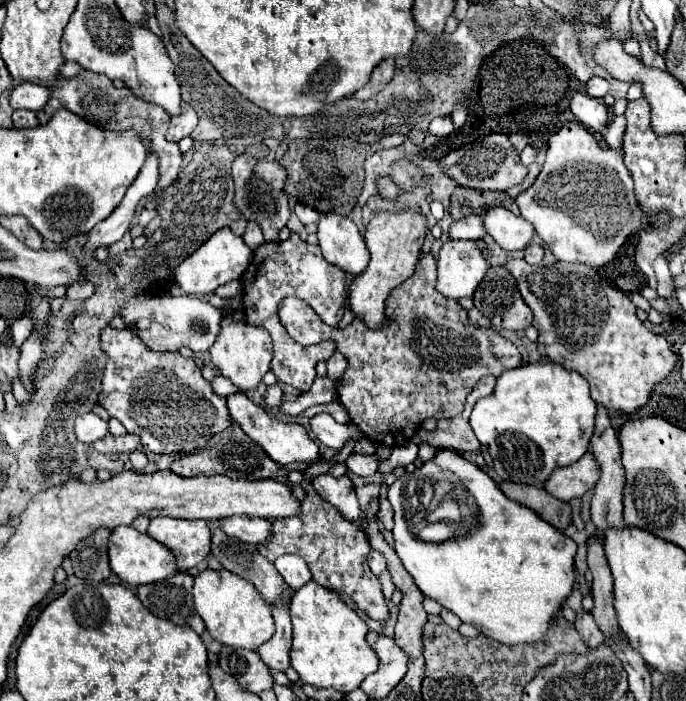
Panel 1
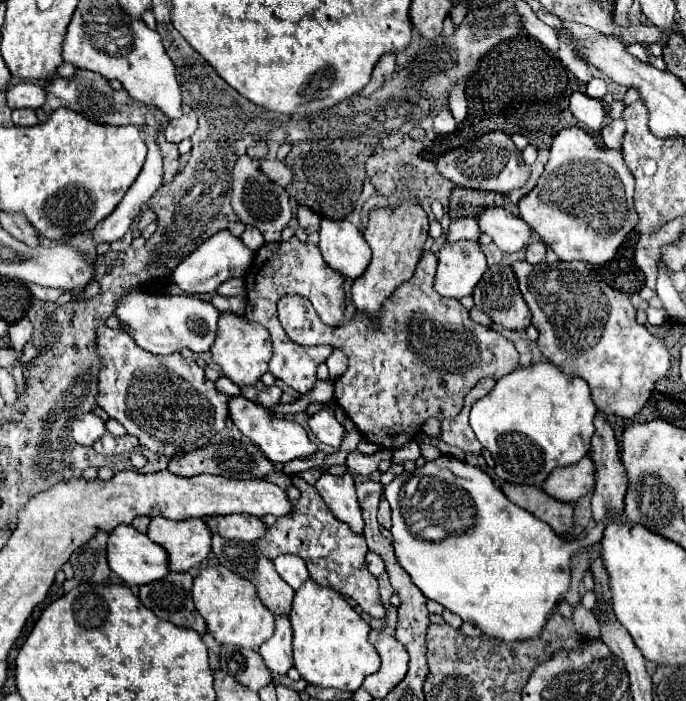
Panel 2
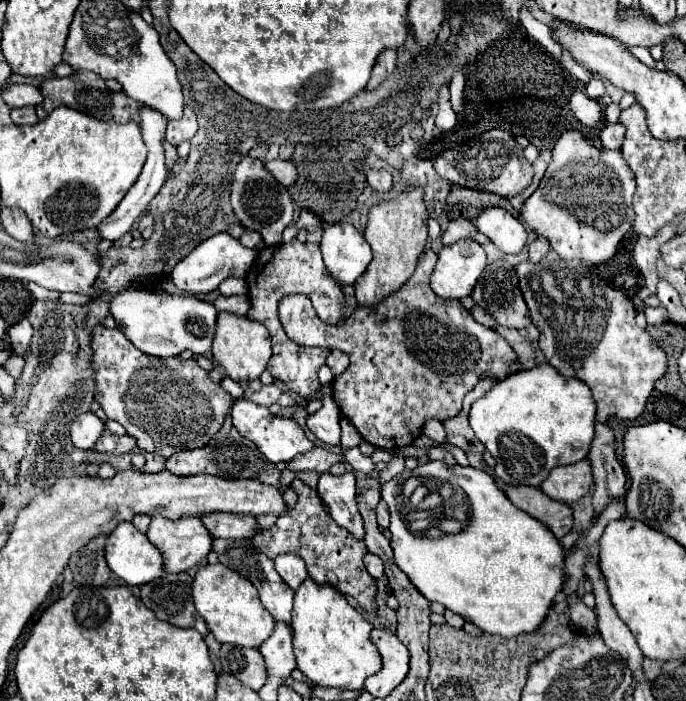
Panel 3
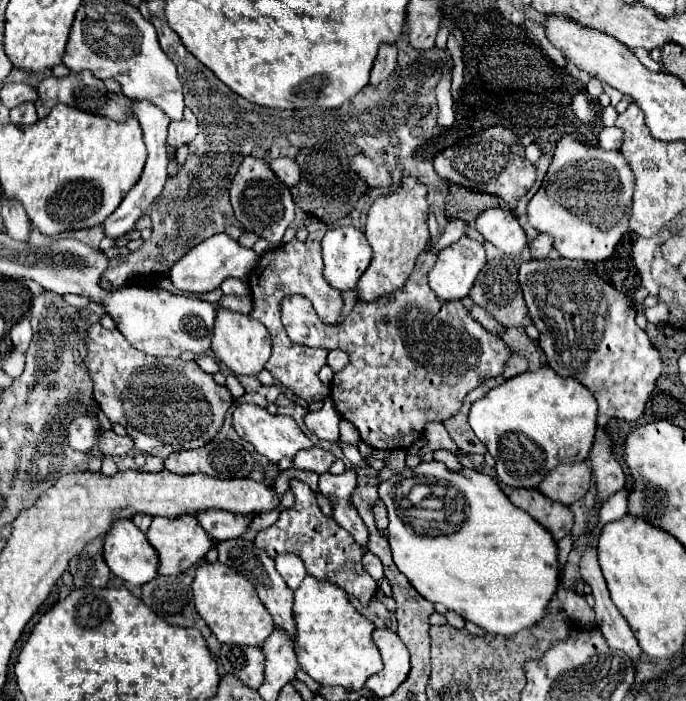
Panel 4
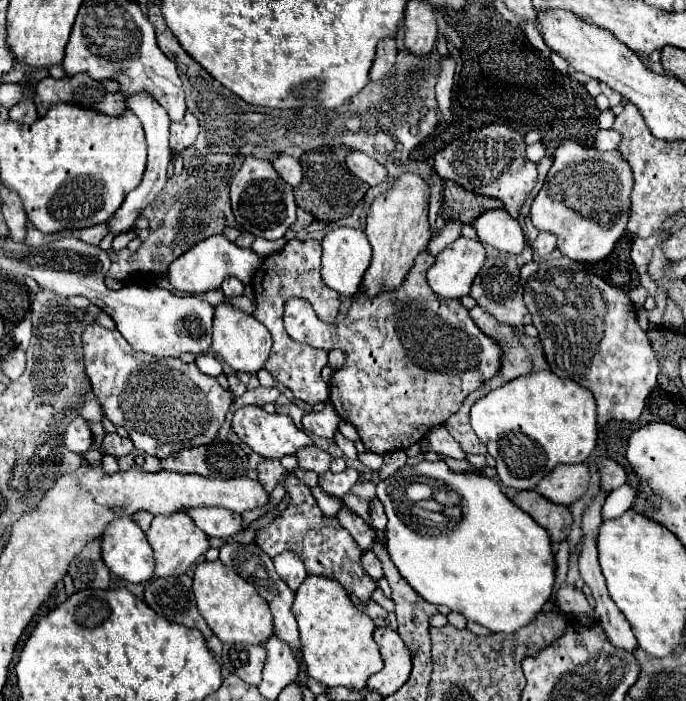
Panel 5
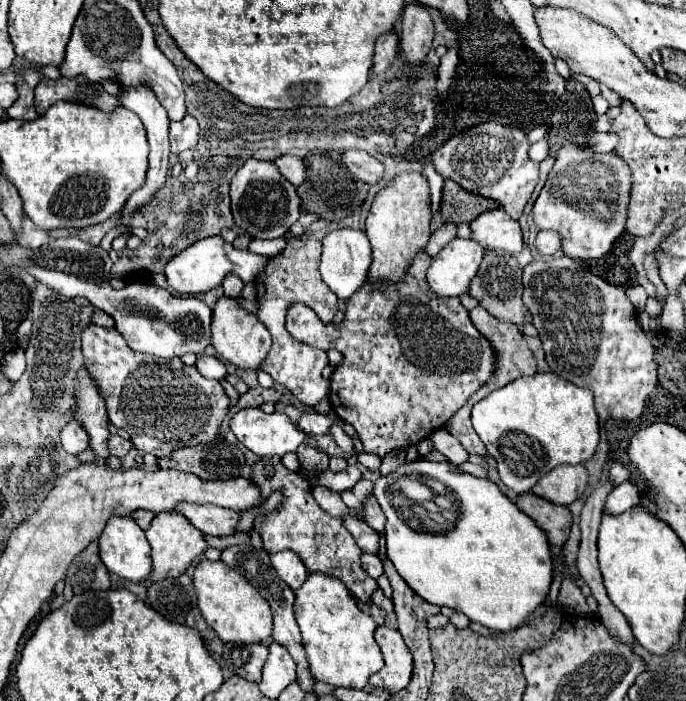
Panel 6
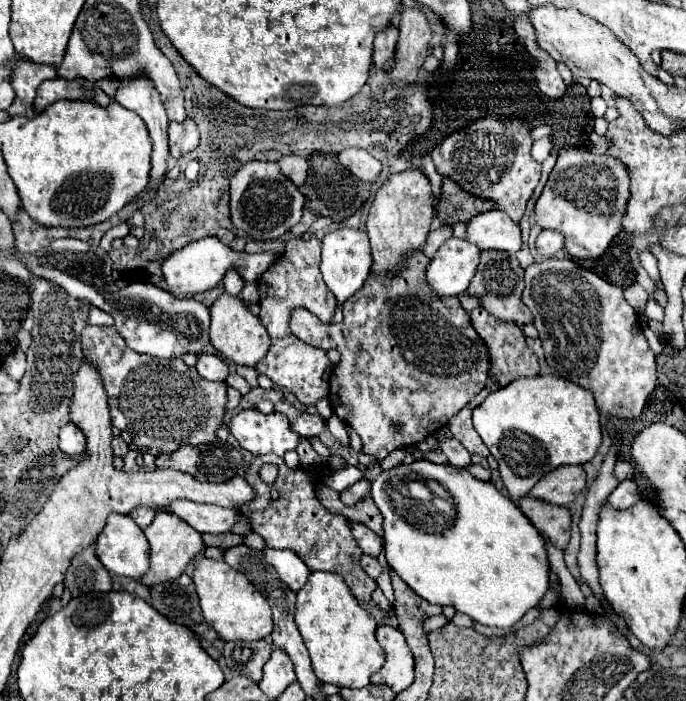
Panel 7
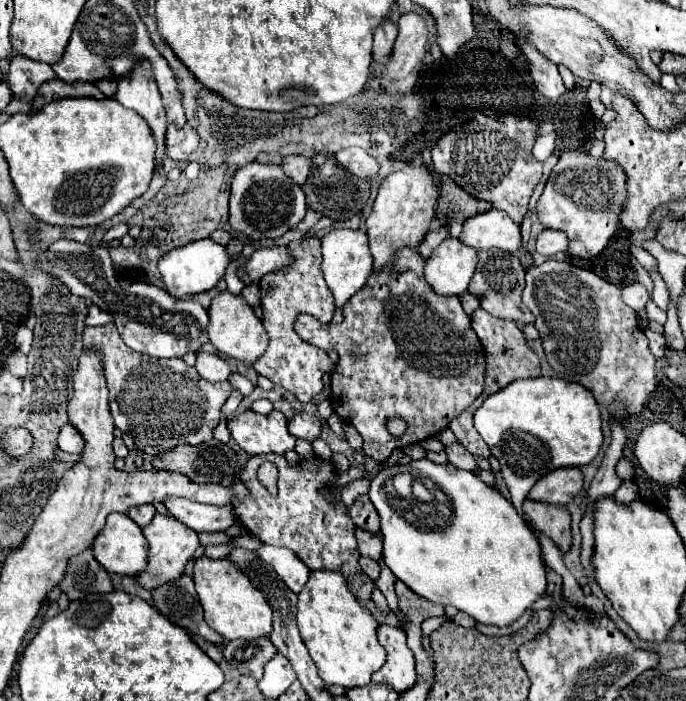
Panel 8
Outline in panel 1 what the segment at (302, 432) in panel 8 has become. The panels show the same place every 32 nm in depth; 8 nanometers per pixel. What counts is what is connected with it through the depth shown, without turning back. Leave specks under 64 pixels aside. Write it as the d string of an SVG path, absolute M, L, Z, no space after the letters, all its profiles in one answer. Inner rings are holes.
M322 412L310 418L310 428L322 444L334 450L340 450L348 438L352 436L358 438L362 434L354 424L338 424L328 412Z

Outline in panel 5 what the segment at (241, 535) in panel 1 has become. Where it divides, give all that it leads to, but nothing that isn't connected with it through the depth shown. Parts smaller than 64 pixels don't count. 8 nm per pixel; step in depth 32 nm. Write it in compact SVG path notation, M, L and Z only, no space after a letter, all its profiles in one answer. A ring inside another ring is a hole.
M184 508L184 512L206 536L226 540L242 532L242 518L236 512L228 512L224 508Z

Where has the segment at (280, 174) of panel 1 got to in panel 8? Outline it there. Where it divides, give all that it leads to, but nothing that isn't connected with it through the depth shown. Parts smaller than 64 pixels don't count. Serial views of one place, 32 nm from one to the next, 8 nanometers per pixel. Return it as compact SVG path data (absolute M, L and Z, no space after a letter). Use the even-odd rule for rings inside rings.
M288 156L288 158L284 158L282 168L284 168L284 172L286 172L296 184L302 186L302 184L306 182L306 178L310 176L312 160L310 160L310 158L304 158L304 156Z

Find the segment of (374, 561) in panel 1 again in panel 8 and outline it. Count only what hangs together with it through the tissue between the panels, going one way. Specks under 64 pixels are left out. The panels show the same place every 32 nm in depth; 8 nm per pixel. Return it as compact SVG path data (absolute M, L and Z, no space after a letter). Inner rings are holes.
M362 556L362 558L360 558L360 568L362 568L362 572L364 572L366 576L370 576L372 580L376 580L378 574L380 574L380 566L378 566L378 562L370 560L368 556Z

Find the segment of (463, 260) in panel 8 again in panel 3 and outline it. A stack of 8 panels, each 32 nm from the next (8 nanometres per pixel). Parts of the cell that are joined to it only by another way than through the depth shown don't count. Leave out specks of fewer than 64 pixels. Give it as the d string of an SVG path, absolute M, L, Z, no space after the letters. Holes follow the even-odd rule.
M470 238L458 240L438 252L430 286L444 300L460 300L470 296L476 280L486 266L484 248Z

